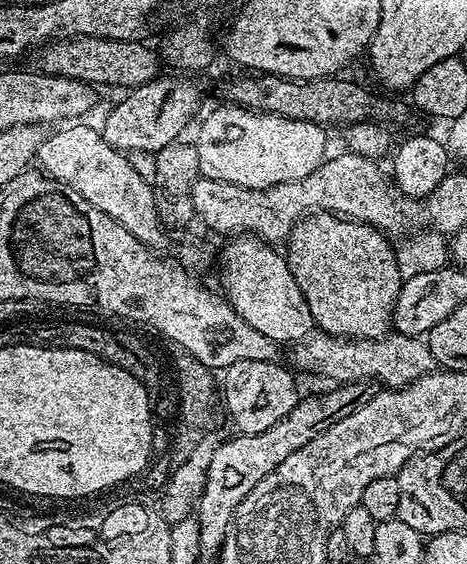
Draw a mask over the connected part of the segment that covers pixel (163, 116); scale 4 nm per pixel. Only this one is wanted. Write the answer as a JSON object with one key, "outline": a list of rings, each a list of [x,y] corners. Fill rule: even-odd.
{"outline":[[[159,76],[153,81],[125,92],[124,98],[108,113],[102,124],[102,132],[110,147],[125,155],[136,152],[156,154],[162,147],[181,140],[184,128],[192,121],[192,116],[200,109],[200,89],[192,81],[183,81],[183,76]]]}

